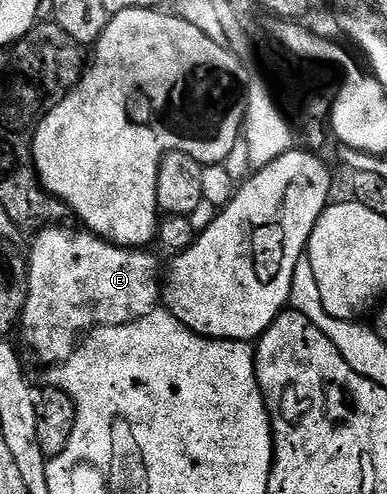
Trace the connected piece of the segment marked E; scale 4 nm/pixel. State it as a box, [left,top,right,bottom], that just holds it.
[20,226,160,366]

